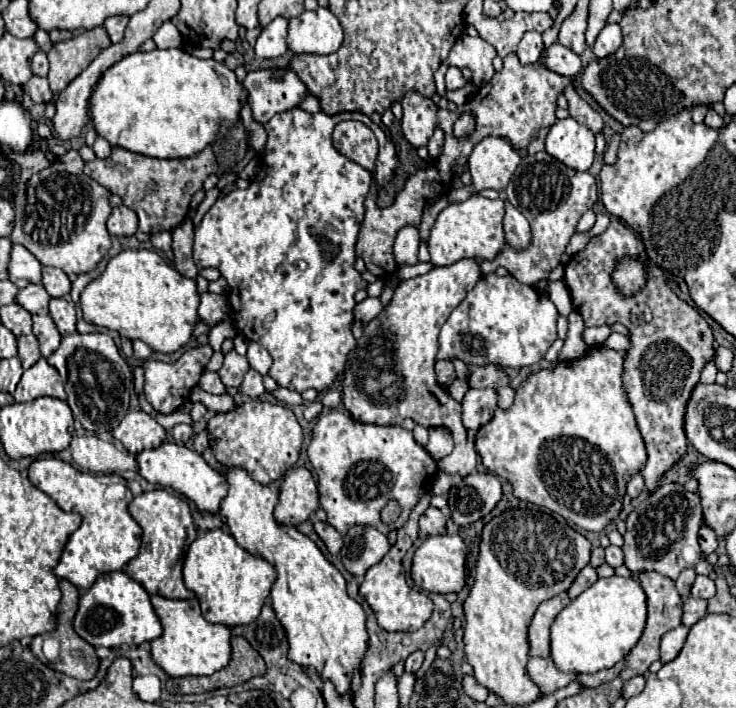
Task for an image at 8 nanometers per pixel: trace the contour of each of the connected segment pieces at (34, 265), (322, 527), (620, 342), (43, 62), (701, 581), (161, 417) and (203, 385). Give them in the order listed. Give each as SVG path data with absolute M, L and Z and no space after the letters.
M13 244L11 262L9 262L9 280L17 288L25 288L27 284L41 282L41 264L39 260L21 244Z
M317 520L317 522L315 522L315 532L317 532L319 538L325 542L325 546L327 546L327 550L329 550L331 554L339 554L341 546L343 546L343 538L341 538L341 534L339 534L331 524Z
M613 332L613 334L607 338L605 346L611 348L611 350L617 350L617 352L627 352L627 350L631 348L631 340L629 340L629 336L623 336L623 334Z
M37 52L31 60L31 70L35 76L47 76L47 54L45 52Z
M697 576L693 588L691 588L693 598L713 598L715 596L715 582L709 576Z
M153 411L151 416L166 430L173 428L178 423L193 424L193 420L188 413L181 411L175 411L171 414L162 414L157 411Z
M205 370L201 374L201 380L199 380L199 388L209 392L209 394L225 394L225 386L219 378L217 372L211 372L211 370Z

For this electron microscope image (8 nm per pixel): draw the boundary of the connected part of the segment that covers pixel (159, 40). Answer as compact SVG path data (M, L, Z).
M165 22L153 36L153 42L157 48L181 48L181 34L175 28L175 24Z

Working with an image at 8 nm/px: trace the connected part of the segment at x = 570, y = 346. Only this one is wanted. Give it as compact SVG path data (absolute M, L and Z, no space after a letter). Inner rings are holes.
M573 310L567 316L567 320L569 320L569 330L567 330L567 338L565 338L565 344L559 352L557 362L571 362L575 358L583 358L583 354L587 354L587 350L591 350L583 340L585 324L583 324L581 314L577 310Z

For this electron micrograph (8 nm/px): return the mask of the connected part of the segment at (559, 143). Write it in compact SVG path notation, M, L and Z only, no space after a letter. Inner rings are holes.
M569 116L551 126L545 138L545 150L575 170L587 170L595 156L595 134Z

